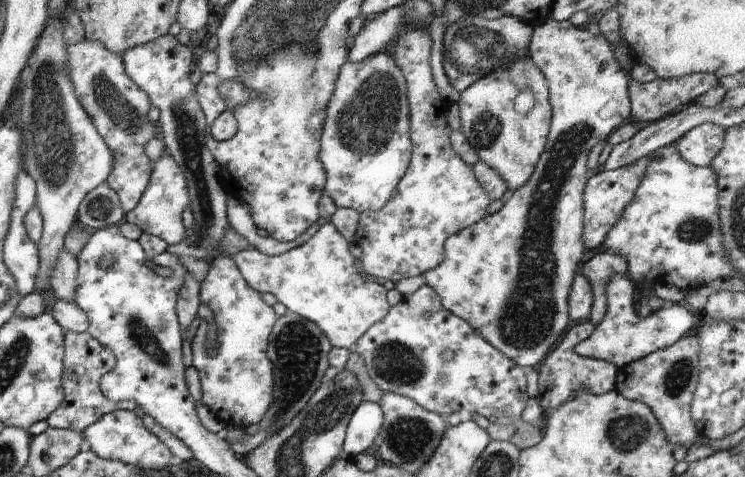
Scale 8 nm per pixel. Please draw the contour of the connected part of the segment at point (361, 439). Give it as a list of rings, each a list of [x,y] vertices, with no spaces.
[[[362,401],[350,417],[343,444],[344,454],[353,457],[370,449],[382,424],[384,413],[380,405],[372,401]]]

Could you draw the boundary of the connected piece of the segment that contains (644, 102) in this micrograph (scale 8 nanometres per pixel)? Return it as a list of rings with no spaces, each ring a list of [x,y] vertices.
[[[696,73],[679,79],[664,80],[656,78],[649,83],[639,83],[630,76],[628,83],[632,114],[630,121],[640,126],[656,122],[657,120],[663,119],[666,115],[671,115],[680,108],[696,102],[700,95],[718,85],[720,85],[718,78],[708,73]]]

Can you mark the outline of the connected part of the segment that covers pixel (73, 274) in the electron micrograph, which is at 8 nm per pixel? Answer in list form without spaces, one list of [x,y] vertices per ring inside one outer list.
[[[61,250],[57,262],[53,266],[53,273],[49,278],[49,286],[53,293],[53,300],[73,301],[77,289],[77,258],[69,250]]]

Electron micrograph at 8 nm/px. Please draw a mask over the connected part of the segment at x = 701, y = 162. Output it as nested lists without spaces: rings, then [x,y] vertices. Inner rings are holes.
[[[704,123],[689,130],[675,143],[682,158],[697,167],[708,167],[720,152],[725,129],[714,123]]]

